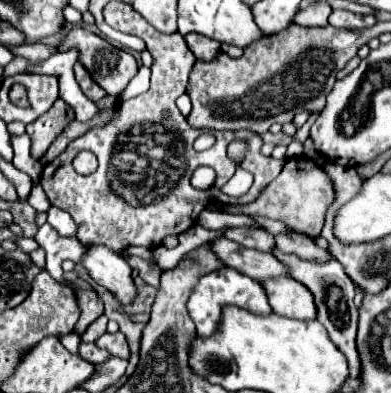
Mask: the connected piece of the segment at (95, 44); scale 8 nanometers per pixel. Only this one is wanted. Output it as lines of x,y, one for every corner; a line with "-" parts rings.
73,28
73,30
67,34
67,38
59,44
59,50
61,50
61,52
65,52
65,50
69,50
69,48
79,48
79,50
81,50
79,62
89,70
89,74
93,76
93,80
95,80
109,96
115,96
115,98
117,98
117,96
125,90
125,86
129,84
129,80
137,74
139,64
137,64
137,60
135,60
129,52
123,52
123,50
115,48
113,44
109,44
107,40
99,38
97,34
93,34
93,32
89,32
89,30

